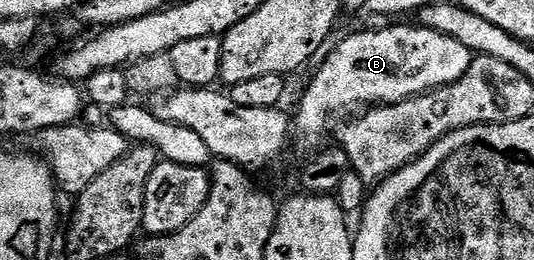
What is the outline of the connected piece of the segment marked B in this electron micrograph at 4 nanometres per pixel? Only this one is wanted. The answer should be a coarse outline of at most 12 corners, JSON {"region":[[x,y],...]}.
{"region":[[402,24],[346,36],[310,80],[292,132],[314,144],[349,104],[456,82],[472,53]]}

